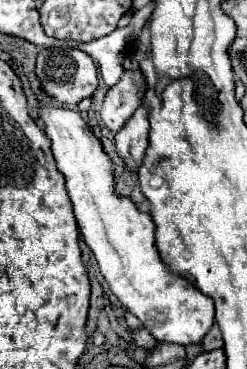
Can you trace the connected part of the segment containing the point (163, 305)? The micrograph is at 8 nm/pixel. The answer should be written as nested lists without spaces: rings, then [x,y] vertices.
[[[47,103],[39,107],[39,121],[43,123],[45,135],[51,139],[51,151],[57,161],[57,169],[65,175],[65,185],[67,193],[73,203],[73,213],[77,219],[77,225],[83,233],[85,243],[93,251],[99,269],[109,283],[111,291],[117,295],[117,299],[145,325],[151,335],[157,341],[165,343],[179,343],[179,345],[191,345],[191,343],[201,343],[203,337],[209,333],[209,329],[215,323],[215,307],[213,299],[207,295],[201,295],[197,287],[193,287],[189,281],[185,281],[179,275],[171,275],[167,267],[161,263],[161,257],[155,247],[155,223],[149,213],[141,213],[131,199],[119,197],[113,187],[113,163],[109,155],[103,151],[101,143],[95,139],[93,131],[89,125],[83,121],[79,111],[59,107],[55,103]]]

